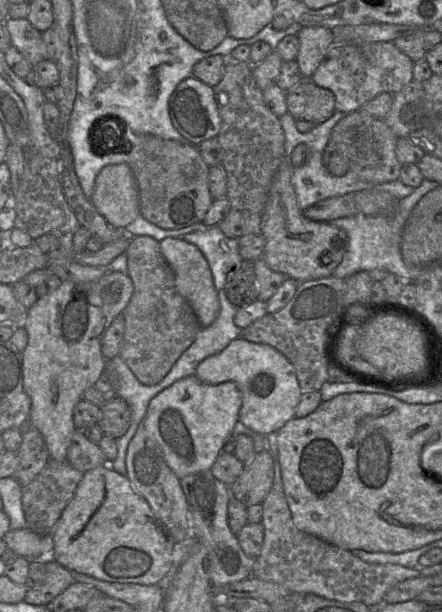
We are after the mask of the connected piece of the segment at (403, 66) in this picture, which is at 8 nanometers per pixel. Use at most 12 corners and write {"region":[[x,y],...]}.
{"region":[[335,40],[310,80],[351,113],[413,80],[392,42]]}

